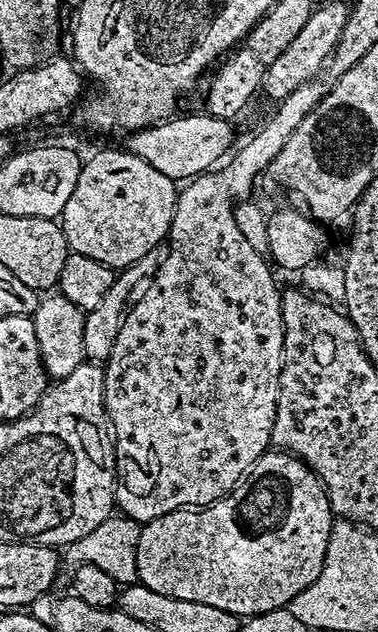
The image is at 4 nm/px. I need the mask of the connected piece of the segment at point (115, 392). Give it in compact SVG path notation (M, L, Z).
M316 78L309 82L301 82L301 86L297 90L293 90L293 94L289 94L286 99L280 101L276 107L279 109L276 110L271 121L264 126L260 136L253 137L239 153L236 151L230 159L212 168L210 172L200 172L198 176L186 181L178 193L169 233L171 249L166 249L163 264L157 270L157 274L139 293L135 303L127 311L127 317L121 326L121 334L117 334L117 342L113 342L113 350L105 362L103 374L105 408L108 418L111 420L111 430L115 433L115 474L117 477L115 503L118 511L129 520L146 522L153 518L161 518L161 514L176 512L178 508L192 506L206 508L214 500L220 500L221 497L229 495L241 483L243 477L250 472L253 465L263 457L264 452L272 447L271 435L273 434L273 422L277 418L277 402L281 390L283 351L285 350L283 293L281 284L275 281L275 276L271 273L272 265L270 263L267 265L263 261L264 253L254 248L249 242L249 238L245 238L245 234L241 234L241 226L237 224L235 209L240 198L250 197L247 195L250 194L255 179L262 172L266 173L271 161L277 158L277 154L281 154L285 142L289 142L289 134L293 134L293 130L297 130L297 126L301 126L301 122L305 122L305 118L309 118L309 114L319 105L321 98L325 98L325 94L329 94L332 81L323 79Z

